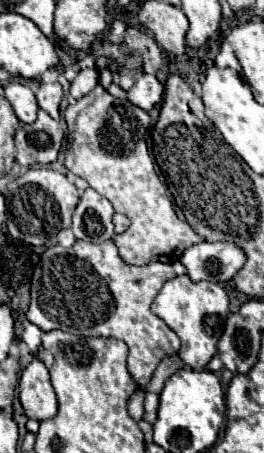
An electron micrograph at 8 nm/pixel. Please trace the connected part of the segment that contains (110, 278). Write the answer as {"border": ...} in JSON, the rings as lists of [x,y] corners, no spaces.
{"border":[[[77,240],[71,248],[55,244],[41,254],[41,276],[31,284],[27,320],[43,332],[63,330],[89,338],[105,336],[123,340],[129,348],[127,370],[137,388],[143,390],[157,364],[165,356],[179,352],[179,338],[151,312],[149,306],[167,280],[185,272],[187,270],[179,260],[167,264],[151,262],[143,268],[123,264],[111,240],[101,244]]]}

